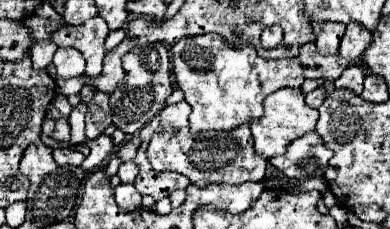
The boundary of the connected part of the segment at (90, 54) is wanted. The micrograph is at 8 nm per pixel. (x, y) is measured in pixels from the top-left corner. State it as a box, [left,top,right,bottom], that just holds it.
[53,17,109,77]

